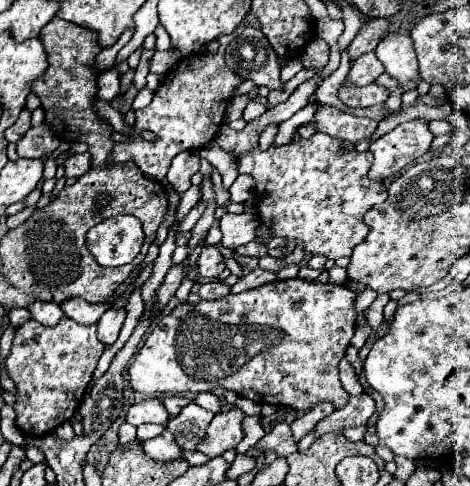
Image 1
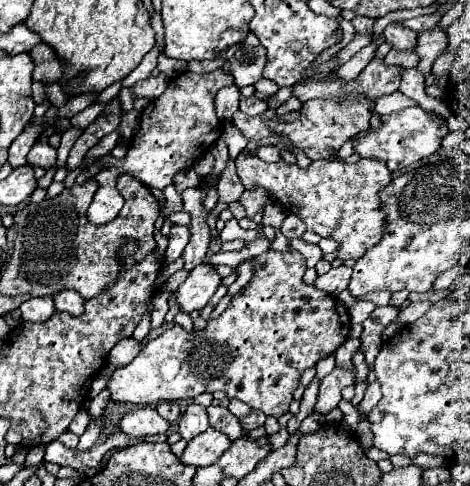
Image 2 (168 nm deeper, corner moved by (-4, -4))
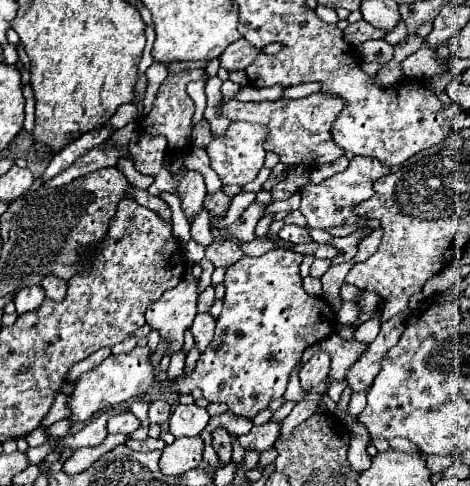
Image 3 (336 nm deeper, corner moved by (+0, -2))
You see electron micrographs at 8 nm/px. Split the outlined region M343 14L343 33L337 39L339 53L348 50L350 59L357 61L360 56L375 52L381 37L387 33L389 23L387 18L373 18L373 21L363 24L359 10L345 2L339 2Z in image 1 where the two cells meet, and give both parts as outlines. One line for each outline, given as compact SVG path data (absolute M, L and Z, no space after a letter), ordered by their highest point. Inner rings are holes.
M339 2L339 8L342 10L343 14L343 24L344 29L343 33L340 34L340 37L337 39L337 47L339 53L346 51L353 39L356 38L356 34L360 32L363 27L362 19L359 16L359 10L357 8L352 8L350 5L345 2Z
M373 18L373 21L363 24L356 38L348 46L348 53L352 61L357 61L360 56L375 52L381 37L387 33L389 23L387 18Z

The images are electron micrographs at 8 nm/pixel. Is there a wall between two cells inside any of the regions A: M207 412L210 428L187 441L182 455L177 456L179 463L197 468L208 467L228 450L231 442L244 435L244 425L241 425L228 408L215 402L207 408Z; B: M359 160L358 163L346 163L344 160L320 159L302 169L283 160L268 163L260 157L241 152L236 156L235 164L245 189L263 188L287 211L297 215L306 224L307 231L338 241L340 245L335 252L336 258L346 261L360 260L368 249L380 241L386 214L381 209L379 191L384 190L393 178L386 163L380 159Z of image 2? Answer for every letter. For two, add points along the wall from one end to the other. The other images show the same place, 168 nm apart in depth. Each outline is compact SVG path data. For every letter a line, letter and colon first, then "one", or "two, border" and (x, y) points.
A: two, border (210, 427), (212, 426), (222, 432), (230, 442)
B: one

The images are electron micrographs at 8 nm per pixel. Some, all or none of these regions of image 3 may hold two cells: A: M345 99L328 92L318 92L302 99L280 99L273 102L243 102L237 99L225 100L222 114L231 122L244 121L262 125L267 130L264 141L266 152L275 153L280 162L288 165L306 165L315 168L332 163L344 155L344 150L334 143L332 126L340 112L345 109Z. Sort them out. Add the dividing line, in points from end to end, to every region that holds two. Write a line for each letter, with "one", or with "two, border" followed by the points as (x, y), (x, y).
A: one

